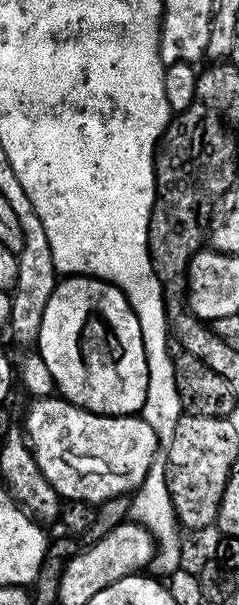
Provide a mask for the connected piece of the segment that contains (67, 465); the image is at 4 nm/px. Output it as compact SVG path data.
M64 397L37 399L33 404L23 431L43 477L62 500L100 505L140 491L163 447L144 417L96 415Z

